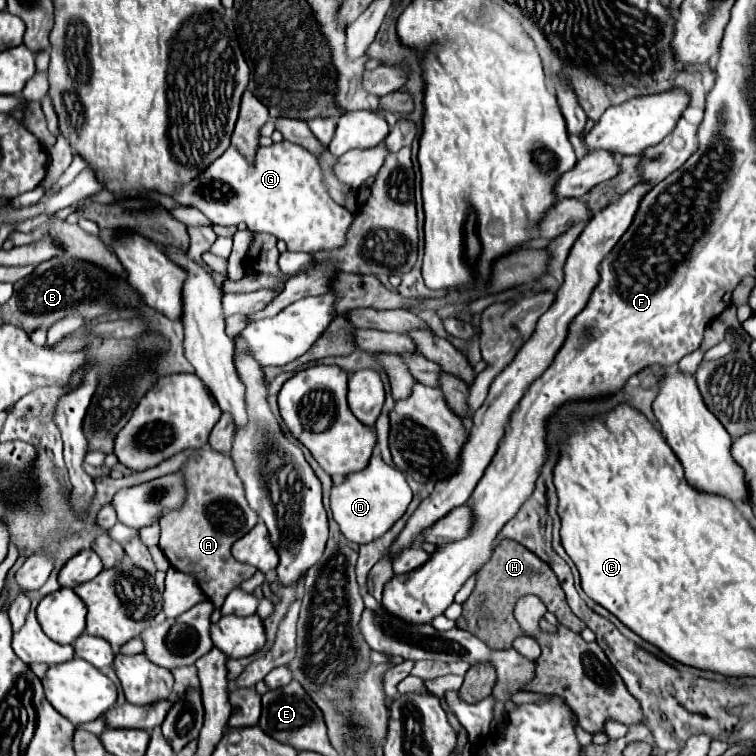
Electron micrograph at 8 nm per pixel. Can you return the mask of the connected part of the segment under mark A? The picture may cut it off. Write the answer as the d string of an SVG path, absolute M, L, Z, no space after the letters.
M222 414L208 438L208 444L214 450L200 448L196 454L192 452L186 464L180 468L188 486L184 506L160 518L160 550L176 570L194 576L200 590L216 608L222 606L230 590L234 590L242 580L250 578L256 572L254 566L242 564L230 554L230 546L258 522L258 514L246 502L242 480L234 472L234 460L226 456L232 448L232 440L234 422L230 414Z

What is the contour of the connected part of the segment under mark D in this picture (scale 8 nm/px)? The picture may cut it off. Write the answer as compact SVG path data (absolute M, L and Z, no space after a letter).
M378 452L372 454L368 466L360 472L352 472L346 480L332 488L330 492L330 508L334 520L340 526L340 532L356 544L368 544L388 532L396 520L400 520L412 502L412 490L406 482L402 470L388 466Z

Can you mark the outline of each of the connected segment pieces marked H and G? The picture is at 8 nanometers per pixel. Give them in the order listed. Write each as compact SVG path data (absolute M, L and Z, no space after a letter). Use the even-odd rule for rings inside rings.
M506 538L500 540L500 544L494 548L490 562L476 572L476 588L470 594L470 598L462 604L462 616L456 620L456 626L478 636L488 648L506 650L512 646L512 642L516 638L524 636L520 624L514 620L512 610L514 610L516 600L526 594L538 596L546 604L546 608L552 614L556 614L560 624L564 624L566 628L570 628L574 632L582 632L586 628L584 622L580 618L576 618L572 614L572 610L568 608L566 596L564 596L552 568L544 560L540 560L534 552L530 552L526 546L518 544L516 540L506 540ZM488 612L492 614L490 620L486 620Z
M288 140L258 148L254 160L246 160L246 156L238 152L238 148L230 146L218 160L214 160L214 164L210 164L210 168L206 168L206 172L200 172L188 184L178 186L174 200L178 204L198 208L214 224L222 226L246 224L248 230L252 232L268 232L278 240L284 240L288 250L292 252L318 252L340 248L344 244L346 228L352 222L352 214L328 196L314 154Z

